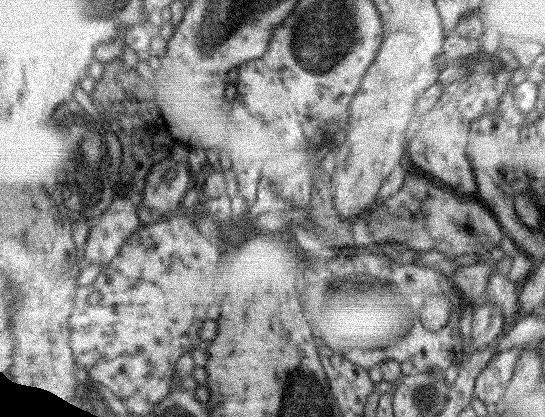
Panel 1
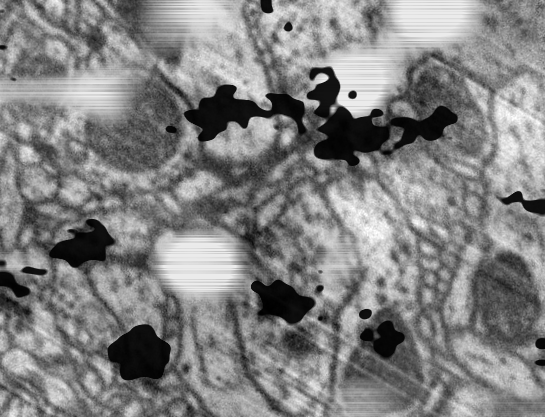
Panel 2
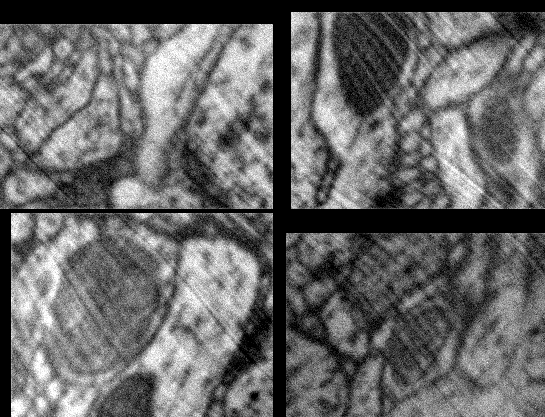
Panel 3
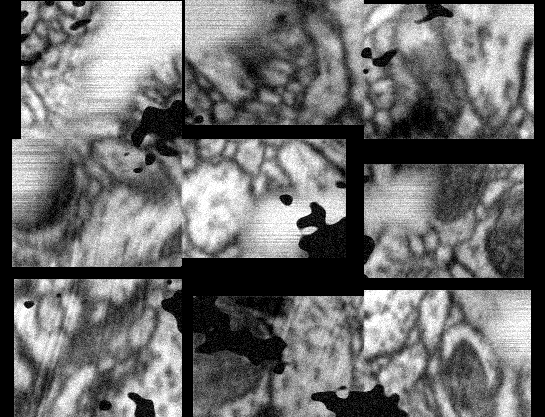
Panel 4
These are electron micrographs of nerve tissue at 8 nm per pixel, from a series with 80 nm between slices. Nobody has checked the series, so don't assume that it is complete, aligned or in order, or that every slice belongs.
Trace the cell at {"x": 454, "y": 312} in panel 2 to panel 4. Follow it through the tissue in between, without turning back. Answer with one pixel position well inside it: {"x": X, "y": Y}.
{"x": 325, "y": 99}

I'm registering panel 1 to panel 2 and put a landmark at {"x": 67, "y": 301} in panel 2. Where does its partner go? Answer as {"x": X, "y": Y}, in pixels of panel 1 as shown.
{"x": 506, "y": 179}

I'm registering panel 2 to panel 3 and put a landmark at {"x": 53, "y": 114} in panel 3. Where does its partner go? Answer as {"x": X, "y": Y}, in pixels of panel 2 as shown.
{"x": 90, "y": 312}

